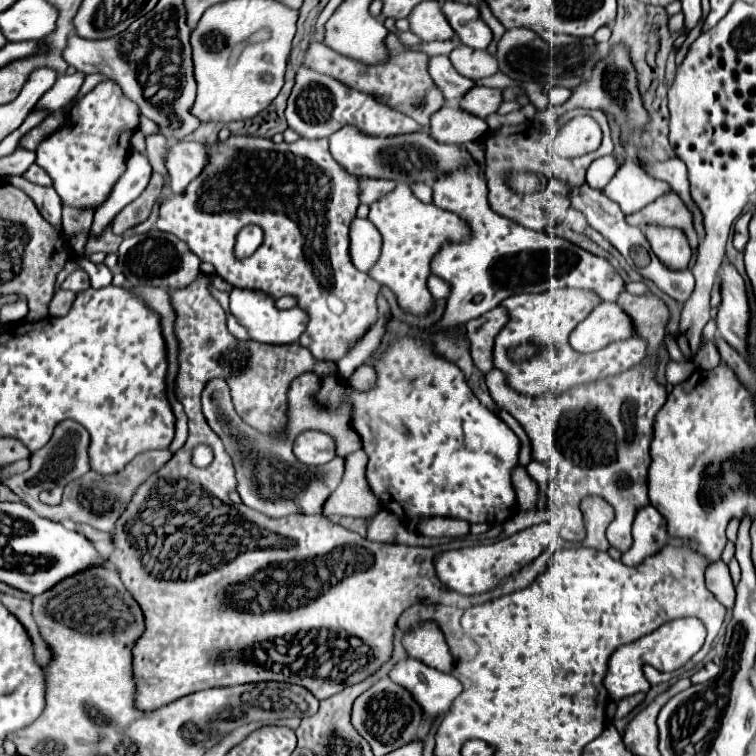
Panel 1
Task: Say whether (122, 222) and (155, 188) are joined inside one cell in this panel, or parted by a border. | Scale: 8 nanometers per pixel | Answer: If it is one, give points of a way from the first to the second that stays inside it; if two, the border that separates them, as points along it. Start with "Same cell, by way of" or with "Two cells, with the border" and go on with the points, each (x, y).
Same cell, by way of (136, 206)

